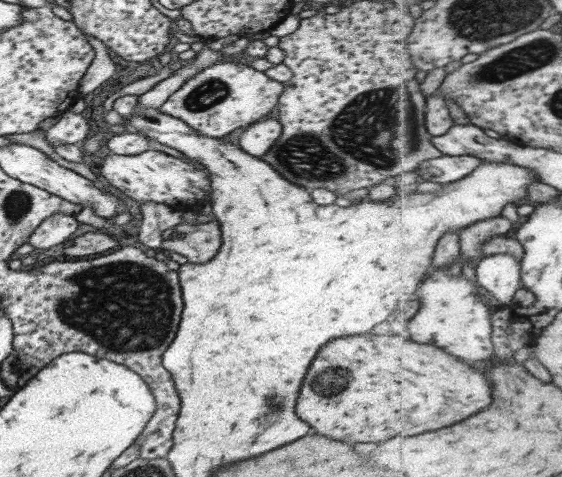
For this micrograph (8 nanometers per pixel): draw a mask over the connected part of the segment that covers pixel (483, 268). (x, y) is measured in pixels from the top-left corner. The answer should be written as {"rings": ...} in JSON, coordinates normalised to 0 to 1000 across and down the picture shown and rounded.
{"rings":[[[915,532],[867,535],[851,549],[847,564],[858,602],[884,625],[893,642],[911,642],[922,610],[934,600],[931,543]]]}

